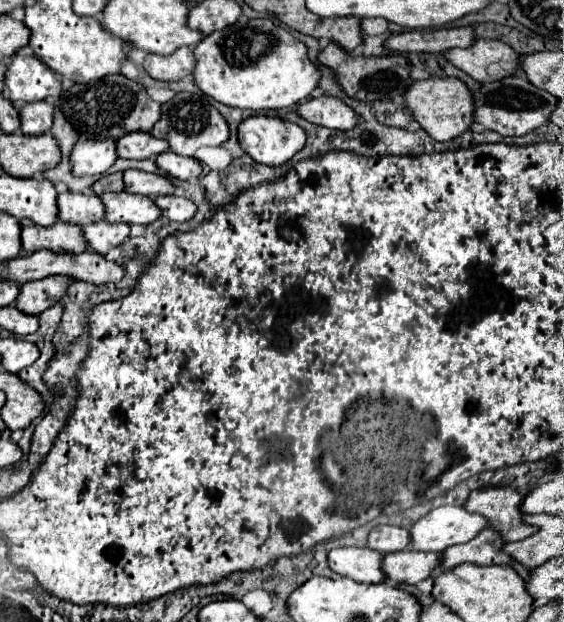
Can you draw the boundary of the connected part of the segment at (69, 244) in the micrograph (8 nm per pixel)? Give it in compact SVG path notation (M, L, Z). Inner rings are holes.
M19 221L21 225L21 247L25 253L49 249L55 253L83 253L85 241L81 241L79 225L65 225L57 221L51 227L41 229L33 221Z

